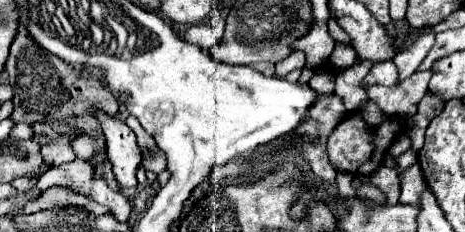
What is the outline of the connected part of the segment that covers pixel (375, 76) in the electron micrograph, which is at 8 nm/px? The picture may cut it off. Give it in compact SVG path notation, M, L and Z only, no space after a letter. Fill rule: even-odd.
M391 60L379 62L371 68L371 72L365 76L363 84L383 84L383 86L393 86L399 80L399 70Z

